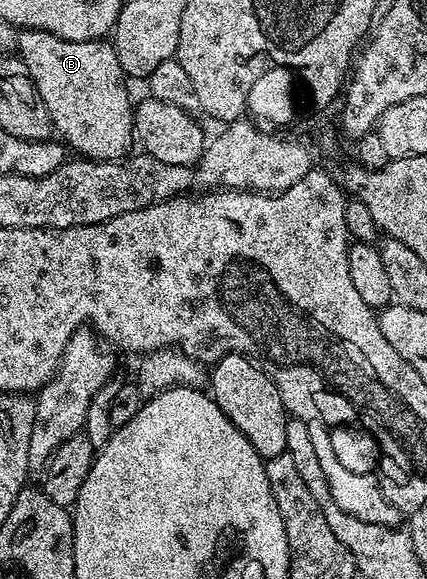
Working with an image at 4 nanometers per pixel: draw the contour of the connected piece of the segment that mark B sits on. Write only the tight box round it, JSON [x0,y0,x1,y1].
[17,28,136,160]

